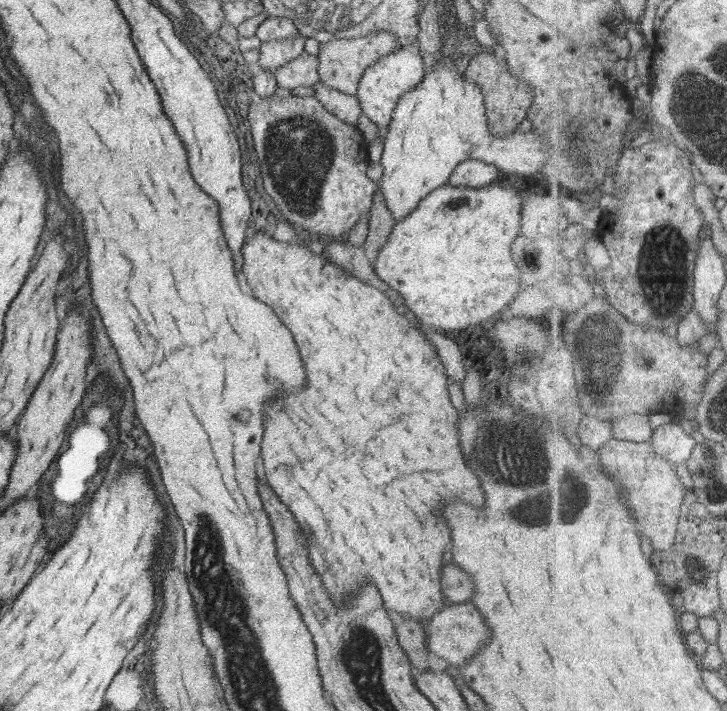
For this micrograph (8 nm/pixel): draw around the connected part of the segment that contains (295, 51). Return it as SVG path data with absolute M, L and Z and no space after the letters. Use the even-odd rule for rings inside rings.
M296 35L292 39L262 41L260 58L256 65L273 72L304 51L304 41L303 35Z

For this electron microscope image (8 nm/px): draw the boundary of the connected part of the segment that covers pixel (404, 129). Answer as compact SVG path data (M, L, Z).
M445 57L444 60L438 61L428 74L425 72L415 89L402 95L392 114L392 122L384 132L385 140L380 162L382 179L379 187L396 223L407 217L428 193L447 185L457 164L464 161L484 161L493 164L500 171L518 172L540 183L558 181L566 168L565 152L548 150L538 134L530 132L526 127L510 138L496 138L492 135L486 124L484 95L479 84L466 80L465 75L459 75L454 59Z

